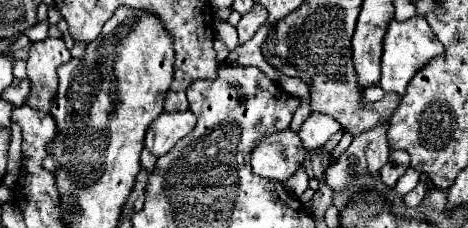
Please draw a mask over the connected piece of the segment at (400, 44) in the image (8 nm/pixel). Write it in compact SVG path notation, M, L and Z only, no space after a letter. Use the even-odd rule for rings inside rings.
M412 16L410 20L404 20L404 22L398 22L398 20L392 20L388 30L386 30L386 36L384 36L384 42L382 42L382 80L380 80L380 86L384 92L396 92L396 94L404 94L406 92L406 84L412 80L412 76L432 58L444 54L444 48L442 44L436 40L432 28L428 26L428 22L424 20L424 16Z

